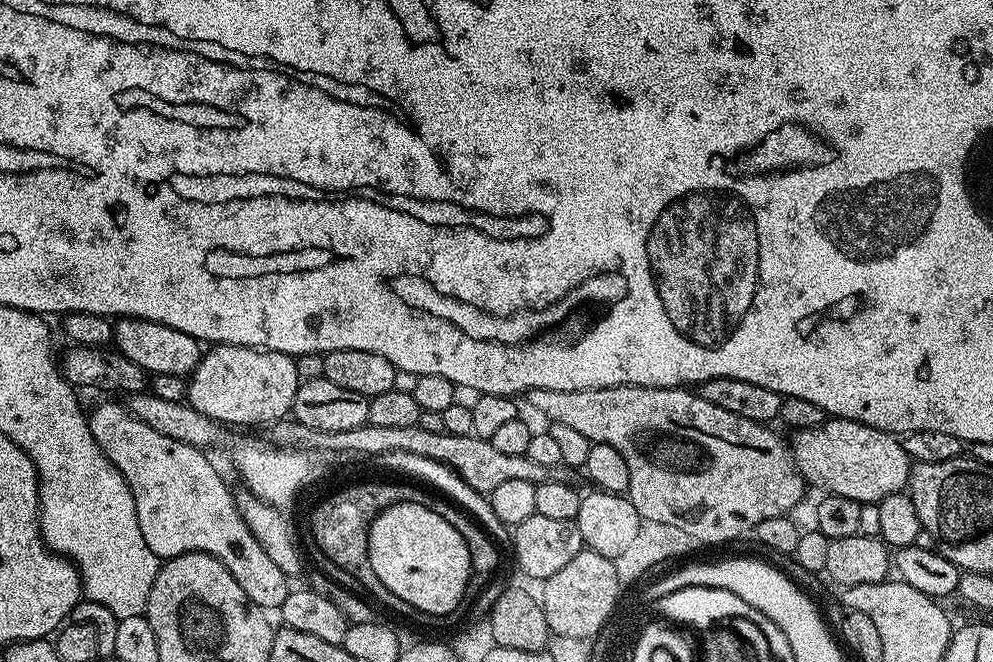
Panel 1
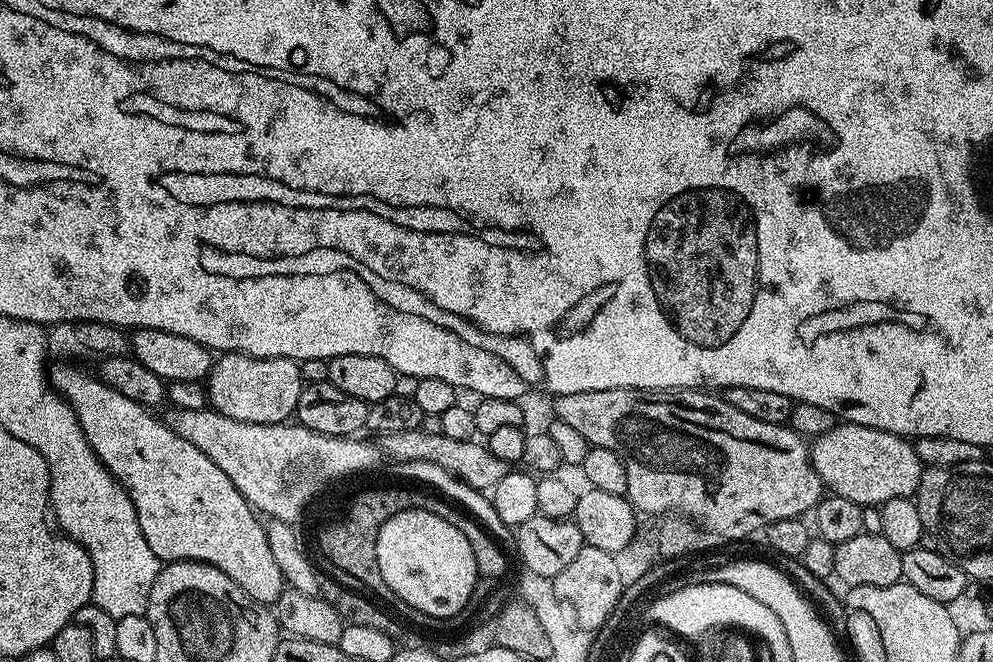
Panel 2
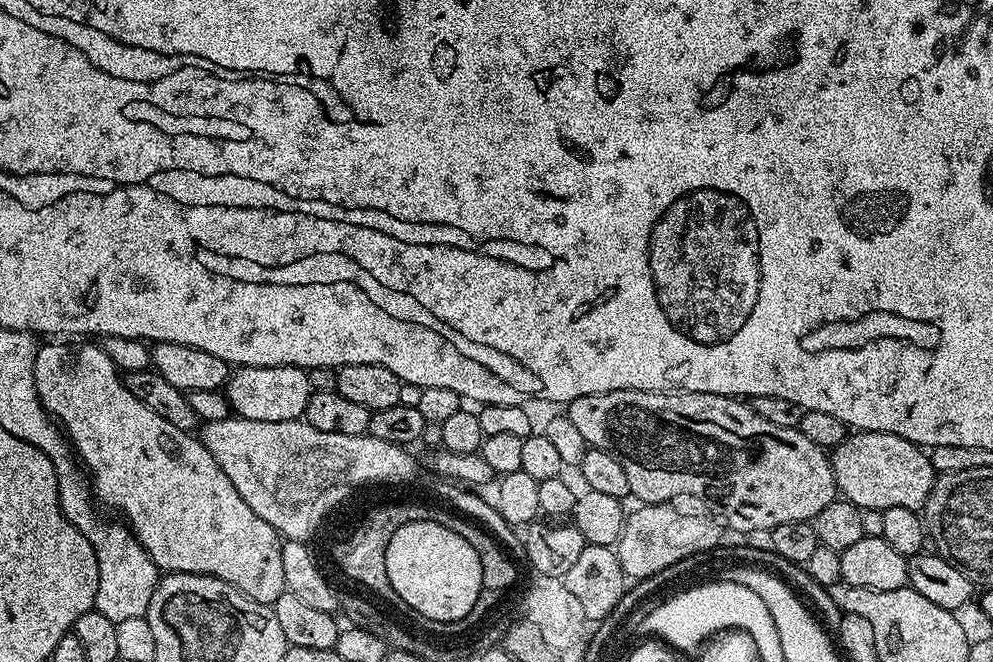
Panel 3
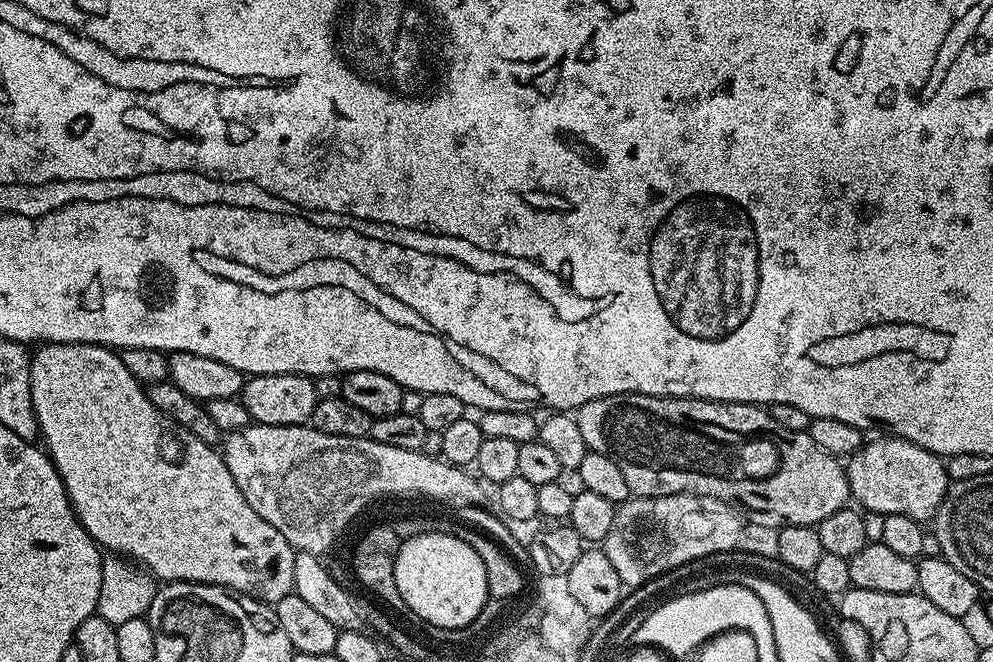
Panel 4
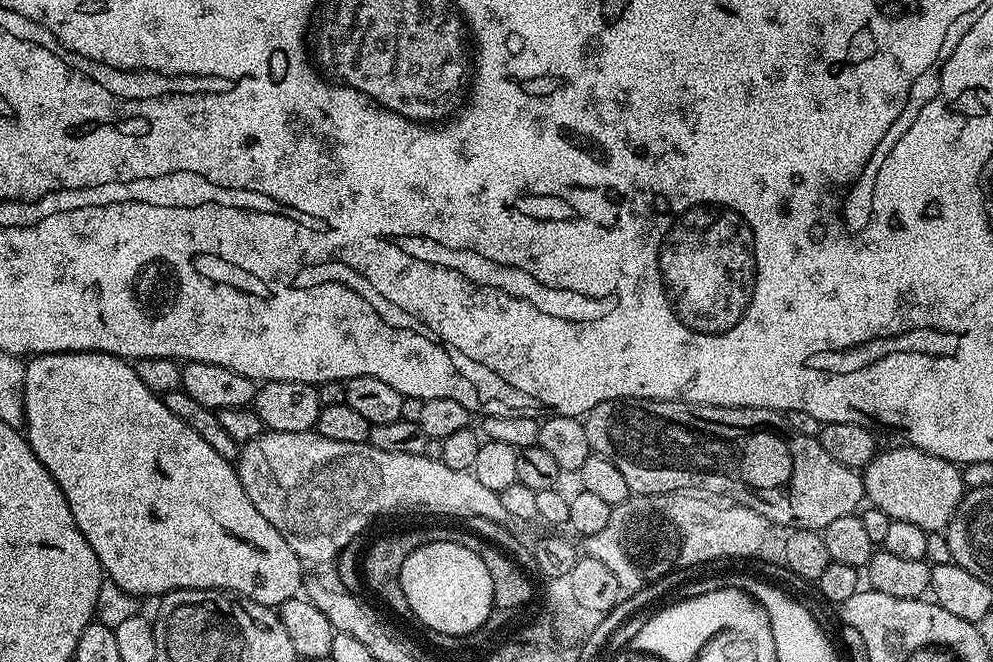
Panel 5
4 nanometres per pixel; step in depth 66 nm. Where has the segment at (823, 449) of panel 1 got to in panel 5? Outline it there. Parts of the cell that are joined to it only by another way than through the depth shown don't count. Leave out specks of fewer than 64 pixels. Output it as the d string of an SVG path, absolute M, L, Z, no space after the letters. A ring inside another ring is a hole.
M911 446L903 447L892 448L889 452L877 451L875 458L863 468L864 494L867 503L873 508L882 510L882 514L886 514L892 520L914 522L914 526L922 526L922 530L929 533L944 532L966 491L961 469L957 465L951 464L949 460L931 456Z

